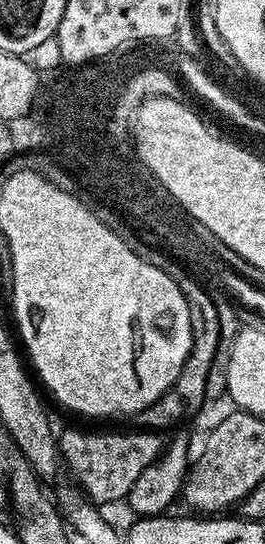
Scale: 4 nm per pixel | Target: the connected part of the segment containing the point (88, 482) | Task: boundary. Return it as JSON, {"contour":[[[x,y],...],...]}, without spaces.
{"contour":[[[73,428],[70,432],[60,433],[59,447],[64,463],[73,471],[78,480],[80,491],[98,506],[124,501],[129,495],[135,478],[156,462],[163,451],[163,440],[152,430],[137,432],[80,432]]]}

